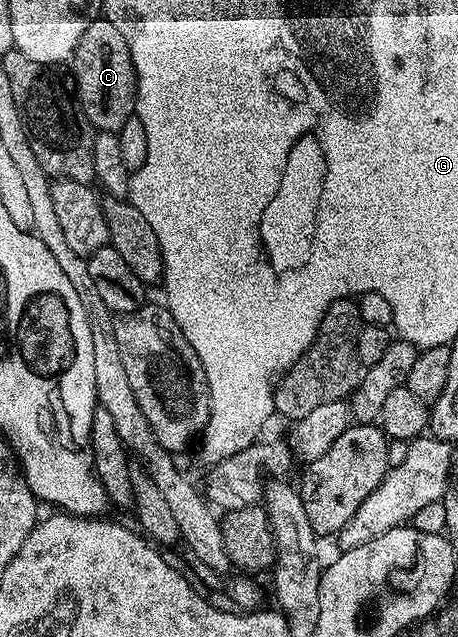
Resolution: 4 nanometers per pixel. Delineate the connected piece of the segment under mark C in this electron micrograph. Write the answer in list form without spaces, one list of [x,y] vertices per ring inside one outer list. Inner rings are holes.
[[[97,16],[82,32],[70,59],[70,73],[75,78],[76,96],[93,131],[119,132],[136,113],[136,69],[126,44],[126,36],[114,28],[109,18]]]

